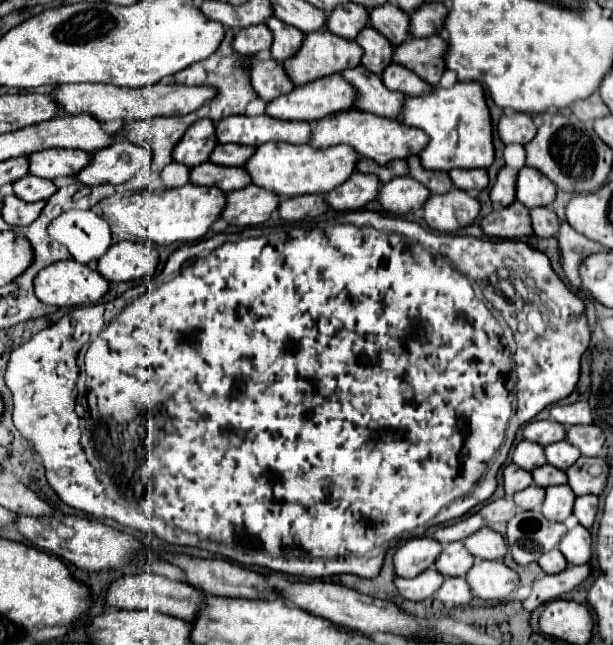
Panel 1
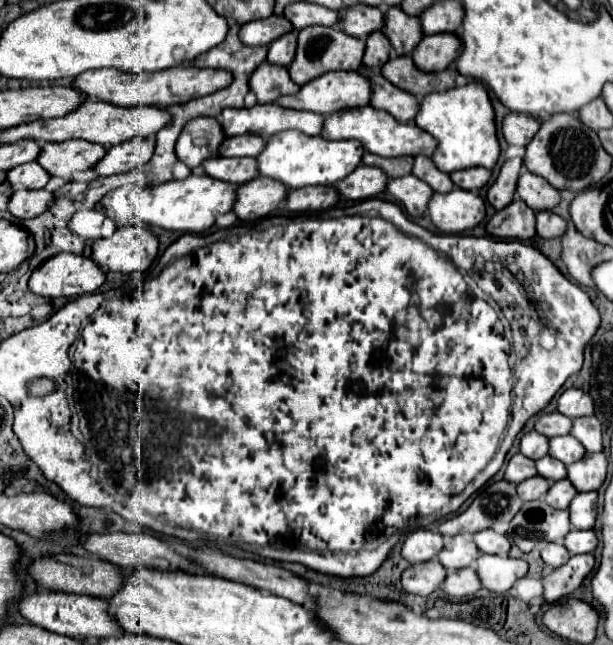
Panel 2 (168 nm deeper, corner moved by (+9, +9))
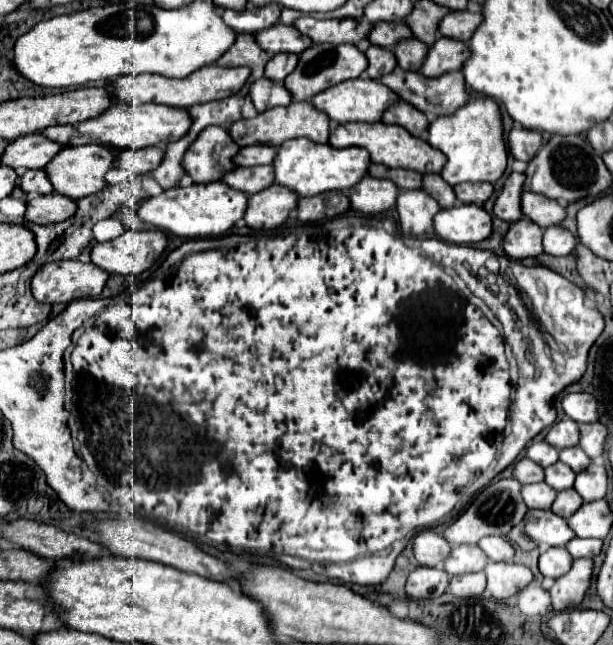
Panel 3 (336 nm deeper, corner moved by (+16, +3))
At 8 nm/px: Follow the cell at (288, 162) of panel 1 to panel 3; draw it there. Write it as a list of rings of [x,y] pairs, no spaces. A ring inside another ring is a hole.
[[[294,138],[278,148],[274,160],[276,182],[294,190],[298,196],[316,196],[328,190],[350,190],[366,174],[370,156],[364,148],[334,148],[330,144],[316,144],[308,138]]]

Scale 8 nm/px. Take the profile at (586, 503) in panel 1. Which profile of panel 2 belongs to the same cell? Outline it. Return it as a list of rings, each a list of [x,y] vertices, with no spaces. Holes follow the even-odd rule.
[[[581,492],[571,500],[569,518],[575,528],[579,528],[579,530],[593,528],[595,516],[597,516],[595,502],[597,502],[597,492]]]

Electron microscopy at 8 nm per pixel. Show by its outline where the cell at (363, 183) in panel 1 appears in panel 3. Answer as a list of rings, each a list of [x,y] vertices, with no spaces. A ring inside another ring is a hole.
[[[366,176],[360,184],[350,190],[352,210],[360,214],[380,214],[396,206],[400,190],[392,180],[376,180]]]

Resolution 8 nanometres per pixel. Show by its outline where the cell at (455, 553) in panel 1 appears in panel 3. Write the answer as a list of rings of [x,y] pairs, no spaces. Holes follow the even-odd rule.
[[[456,546],[452,554],[444,560],[444,570],[450,576],[466,574],[466,572],[480,572],[488,564],[488,556],[480,550],[480,546]]]

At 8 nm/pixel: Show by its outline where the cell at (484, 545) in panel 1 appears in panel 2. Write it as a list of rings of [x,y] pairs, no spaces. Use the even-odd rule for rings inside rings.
[[[487,528],[487,530],[481,530],[481,532],[475,532],[473,534],[473,542],[477,544],[477,548],[485,554],[497,554],[497,556],[507,556],[511,544],[509,544],[509,538],[503,536],[503,534],[497,534],[495,530]]]

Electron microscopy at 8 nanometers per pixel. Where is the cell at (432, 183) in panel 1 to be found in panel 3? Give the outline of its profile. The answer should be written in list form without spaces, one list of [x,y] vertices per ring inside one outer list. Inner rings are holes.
[[[426,174],[424,176],[424,192],[428,192],[442,208],[452,208],[458,204],[454,190],[448,186],[448,182],[442,180],[440,174]]]

